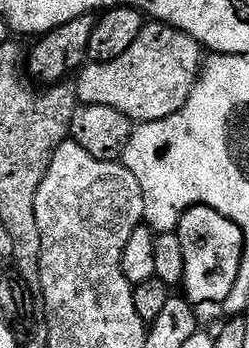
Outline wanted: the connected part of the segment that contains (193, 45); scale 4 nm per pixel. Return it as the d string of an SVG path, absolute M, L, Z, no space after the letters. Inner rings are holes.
M159 23L145 24L142 35L130 46L130 51L119 59L110 59L110 63L93 61L85 64L75 74L74 88L76 100L82 105L97 105L98 107L114 107L114 111L122 111L134 123L157 121L174 115L190 99L190 91L196 85L202 68L202 46L190 35L178 31L169 25Z

